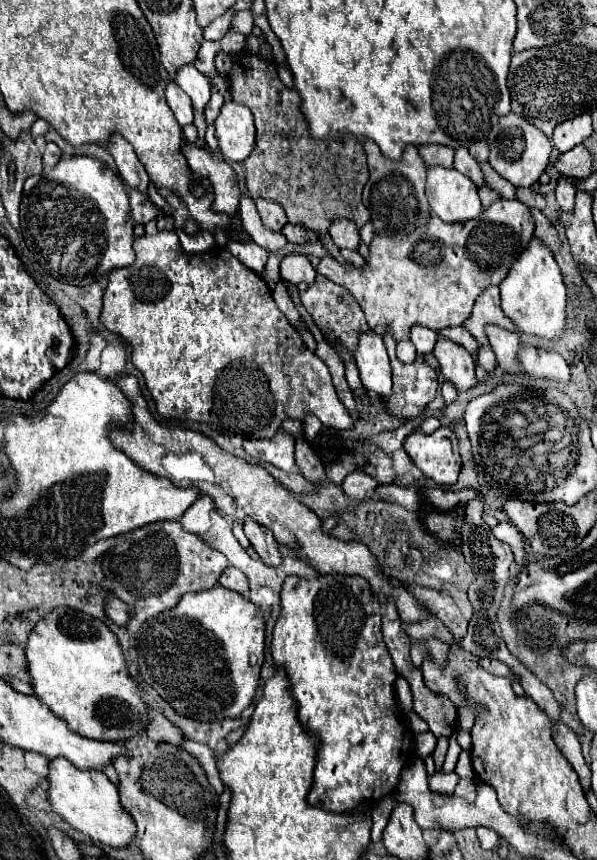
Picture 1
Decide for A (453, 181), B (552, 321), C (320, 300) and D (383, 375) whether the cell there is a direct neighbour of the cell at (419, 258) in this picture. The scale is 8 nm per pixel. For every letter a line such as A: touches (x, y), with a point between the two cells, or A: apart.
A: touches (457, 222)
B: touches (516, 260)
C: touches (351, 294)
D: touches (376, 333)

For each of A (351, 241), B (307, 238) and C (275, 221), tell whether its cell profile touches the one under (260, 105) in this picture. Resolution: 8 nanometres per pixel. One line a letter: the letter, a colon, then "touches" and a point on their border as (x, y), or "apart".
A: touches (344, 218)
B: touches (303, 228)
C: touches (276, 203)

